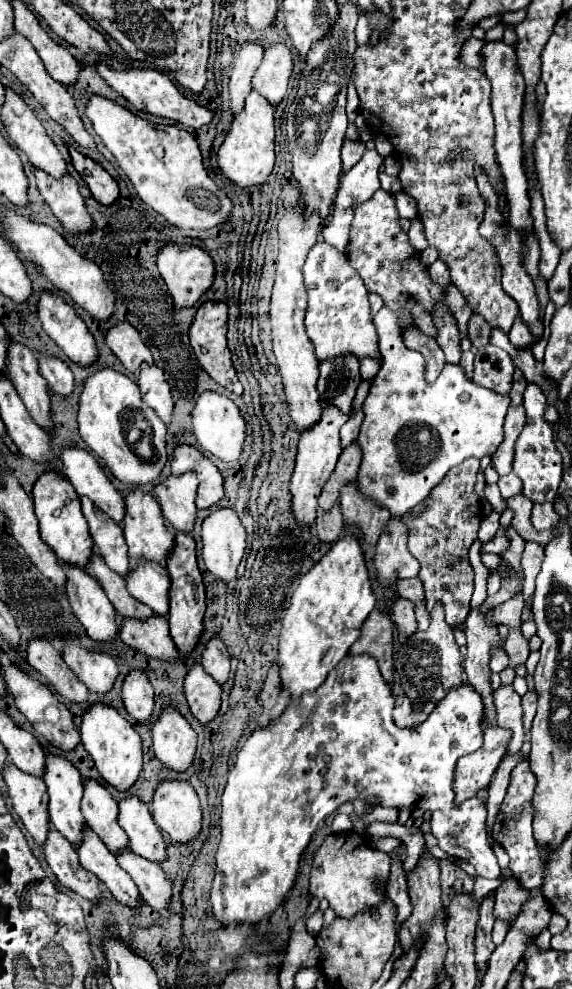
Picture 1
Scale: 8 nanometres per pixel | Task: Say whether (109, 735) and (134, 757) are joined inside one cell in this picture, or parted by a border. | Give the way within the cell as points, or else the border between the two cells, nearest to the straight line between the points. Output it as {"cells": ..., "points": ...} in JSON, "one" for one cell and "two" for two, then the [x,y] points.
{"cells":"one","points":[[128,749]]}

